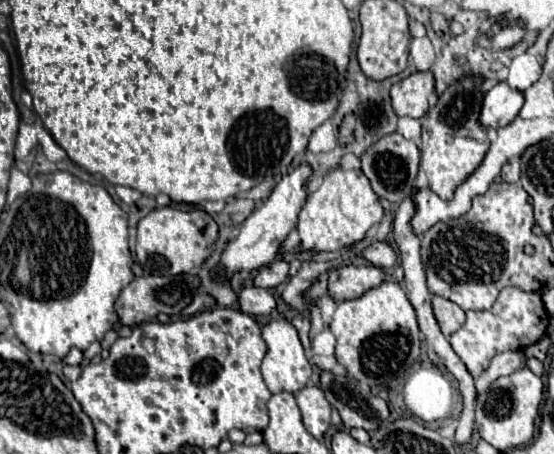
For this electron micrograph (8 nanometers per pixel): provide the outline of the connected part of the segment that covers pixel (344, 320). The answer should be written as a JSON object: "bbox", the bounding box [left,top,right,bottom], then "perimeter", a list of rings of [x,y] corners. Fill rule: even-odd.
{"bbox":[330,281,420,387],"perimeter":[[[386,281],[366,291],[354,301],[340,301],[332,315],[330,331],[336,337],[338,363],[360,383],[384,387],[398,371],[406,373],[420,355],[420,331],[414,307],[406,299],[400,285]]]}

